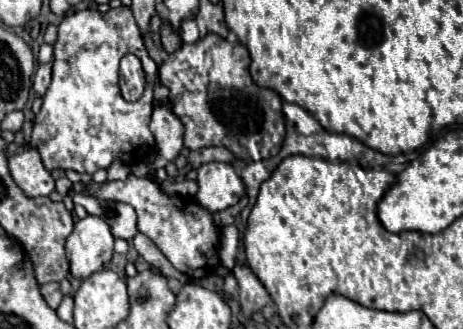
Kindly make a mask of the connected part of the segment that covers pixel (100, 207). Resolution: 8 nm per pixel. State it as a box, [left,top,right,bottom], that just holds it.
[73,194,137,240]

